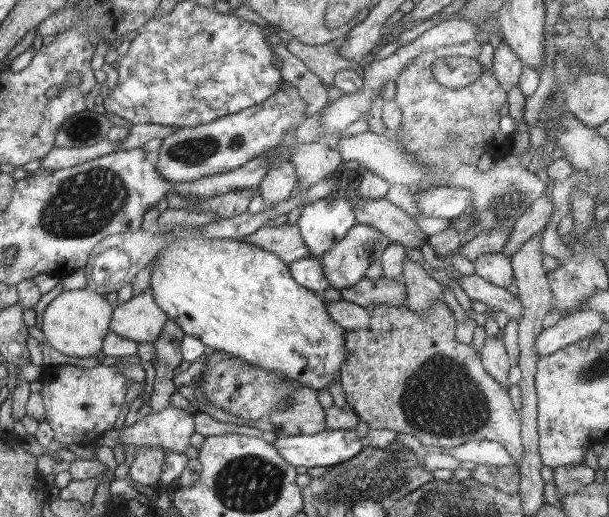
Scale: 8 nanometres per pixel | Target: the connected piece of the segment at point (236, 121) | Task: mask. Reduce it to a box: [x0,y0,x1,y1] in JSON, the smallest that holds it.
[154,84,306,182]

